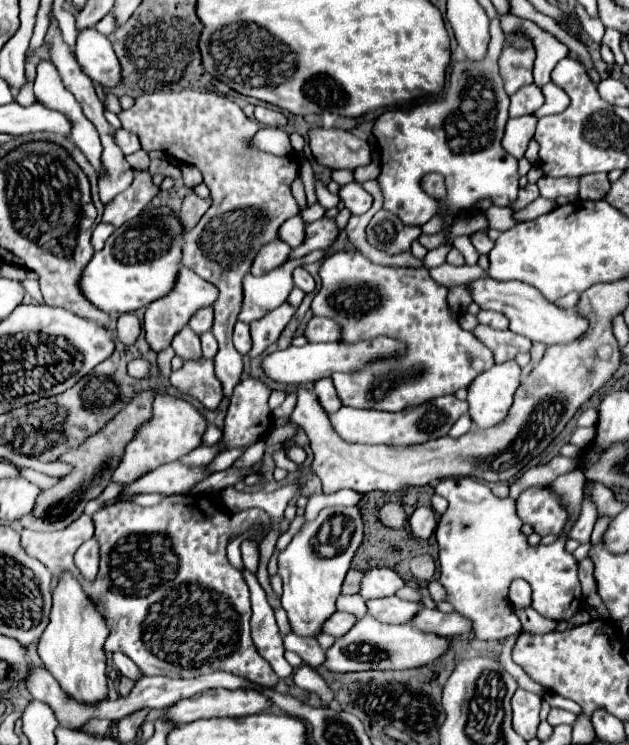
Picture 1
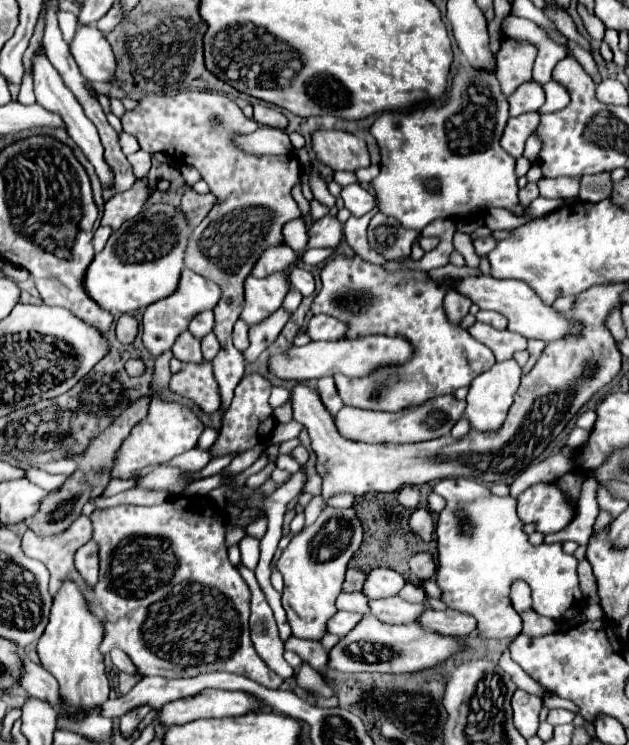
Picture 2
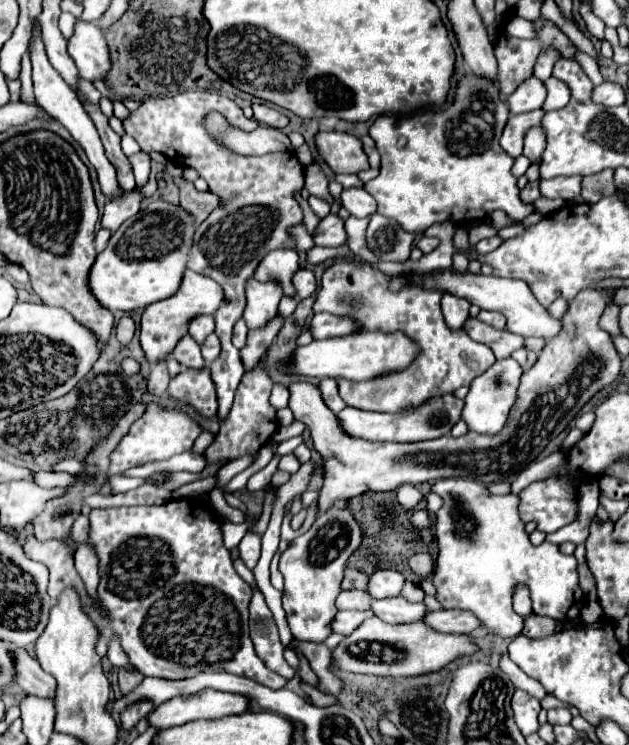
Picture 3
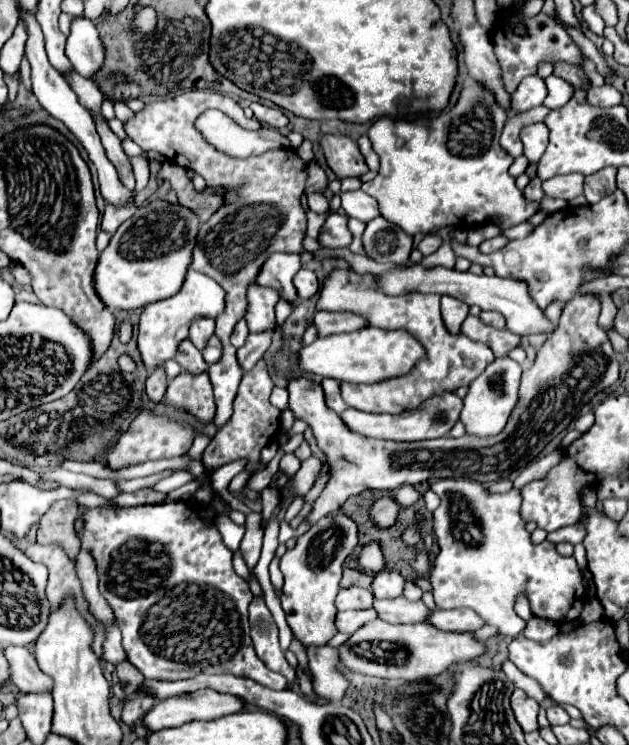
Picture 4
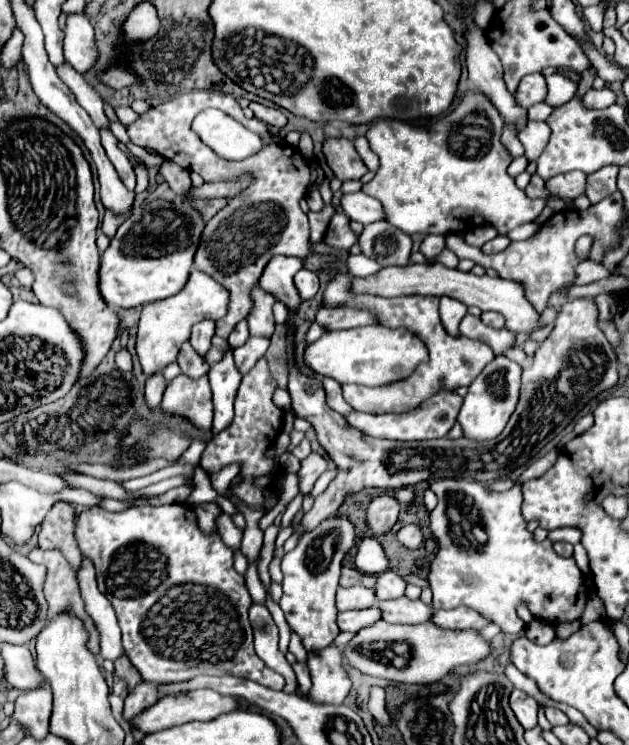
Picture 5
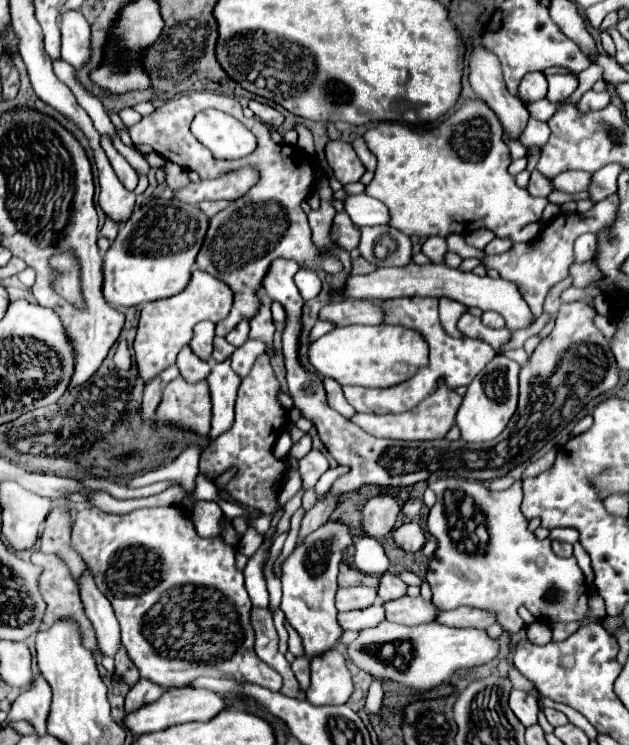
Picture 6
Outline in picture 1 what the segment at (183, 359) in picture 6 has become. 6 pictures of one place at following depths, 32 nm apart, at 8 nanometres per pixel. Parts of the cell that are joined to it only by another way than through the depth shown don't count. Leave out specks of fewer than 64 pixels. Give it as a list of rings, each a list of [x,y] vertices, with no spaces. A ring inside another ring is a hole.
[[[186,326],[182,328],[174,338],[172,338],[172,348],[176,350],[178,356],[182,356],[184,360],[194,360],[200,358],[200,338]]]

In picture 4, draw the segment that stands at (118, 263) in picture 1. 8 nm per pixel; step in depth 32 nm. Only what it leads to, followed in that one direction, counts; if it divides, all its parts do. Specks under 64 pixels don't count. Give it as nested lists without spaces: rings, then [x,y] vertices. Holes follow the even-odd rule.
[[[154,200],[140,206],[136,216],[116,230],[106,250],[98,256],[94,288],[100,300],[110,310],[136,310],[174,296],[184,284],[198,228],[198,216],[180,204]]]

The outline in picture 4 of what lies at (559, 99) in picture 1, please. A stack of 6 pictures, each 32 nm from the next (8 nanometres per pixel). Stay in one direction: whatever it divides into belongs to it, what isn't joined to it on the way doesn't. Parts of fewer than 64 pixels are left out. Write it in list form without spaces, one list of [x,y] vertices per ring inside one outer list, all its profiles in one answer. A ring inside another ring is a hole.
[[[554,74],[546,78],[546,88],[548,88],[548,96],[544,100],[544,106],[550,110],[564,106],[572,98],[572,86],[562,78],[556,78]]]

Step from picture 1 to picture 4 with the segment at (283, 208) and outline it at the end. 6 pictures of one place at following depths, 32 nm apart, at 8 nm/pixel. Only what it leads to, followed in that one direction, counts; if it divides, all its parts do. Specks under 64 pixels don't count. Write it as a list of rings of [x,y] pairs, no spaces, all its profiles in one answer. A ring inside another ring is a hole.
[[[196,90],[166,100],[146,102],[134,118],[124,122],[124,130],[144,152],[154,150],[178,166],[192,168],[208,182],[210,188],[224,190],[224,206],[200,226],[190,262],[192,270],[214,278],[226,290],[224,312],[216,318],[216,336],[222,340],[224,352],[222,358],[208,368],[216,396],[214,422],[220,428],[232,416],[232,402],[244,374],[236,360],[236,348],[230,344],[230,334],[234,324],[246,314],[248,284],[256,280],[260,266],[272,252],[302,252],[300,242],[306,232],[306,216],[300,206],[300,196],[306,184],[306,164],[294,150],[270,150],[262,156],[228,158],[204,142],[202,134],[194,126],[196,118],[210,108],[222,110],[246,130],[260,128],[260,122],[256,118],[246,118],[242,108],[232,98],[210,90]]]

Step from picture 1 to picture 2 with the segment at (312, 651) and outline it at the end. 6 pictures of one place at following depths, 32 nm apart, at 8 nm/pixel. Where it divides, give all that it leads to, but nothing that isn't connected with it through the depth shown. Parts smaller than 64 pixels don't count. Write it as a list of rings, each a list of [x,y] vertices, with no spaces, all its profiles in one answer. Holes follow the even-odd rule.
[[[290,636],[284,642],[286,650],[296,652],[304,662],[308,662],[312,668],[316,668],[318,672],[322,672],[326,668],[328,662],[328,650],[322,648],[322,644],[318,640],[300,640],[296,636]]]

